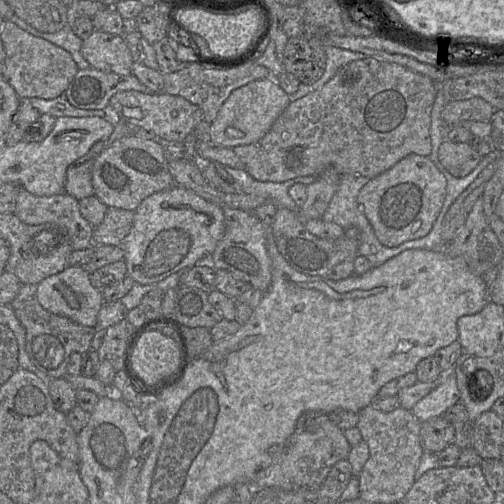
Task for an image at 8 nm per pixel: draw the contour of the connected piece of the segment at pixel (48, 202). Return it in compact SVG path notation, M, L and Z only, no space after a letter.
M17 186L18 195L14 214L29 225L50 224L64 232L73 250L82 250L94 245L93 227L81 215L79 200L64 192L52 196L36 196Z

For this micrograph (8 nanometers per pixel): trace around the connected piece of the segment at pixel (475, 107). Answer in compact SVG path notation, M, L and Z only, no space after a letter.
M482 98L447 102L442 118L447 124L459 124L463 121L490 121L494 107Z

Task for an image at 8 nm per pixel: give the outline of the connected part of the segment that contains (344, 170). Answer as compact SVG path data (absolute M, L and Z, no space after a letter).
M367 56L341 67L321 89L291 101L259 141L233 150L244 163L244 169L258 181L285 182L300 176L318 176L326 168L334 168L341 175L372 179L410 154L430 155L431 112L436 95L437 84L428 76Z

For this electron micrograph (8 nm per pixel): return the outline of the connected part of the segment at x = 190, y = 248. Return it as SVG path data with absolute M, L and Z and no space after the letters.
M180 185L156 192L136 208L133 224L121 247L127 275L136 283L158 283L181 269L211 256L225 232L222 206L213 204Z

